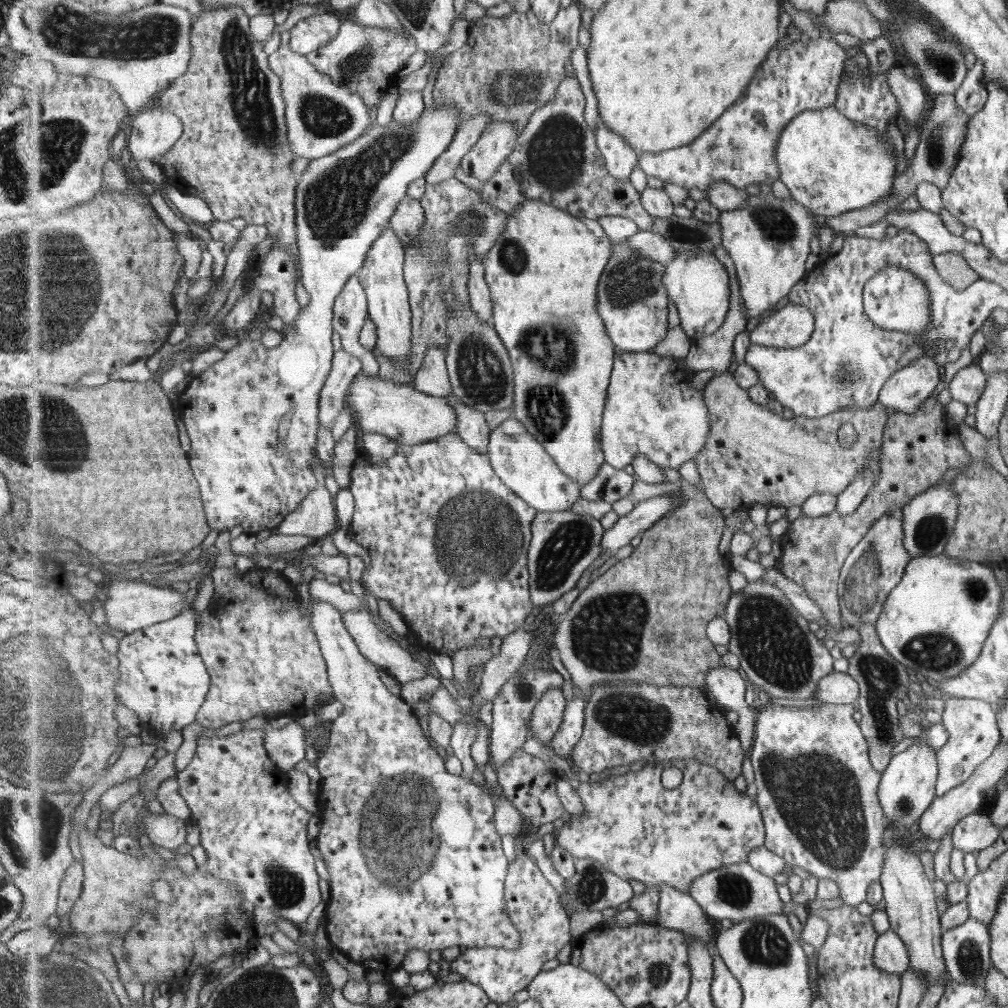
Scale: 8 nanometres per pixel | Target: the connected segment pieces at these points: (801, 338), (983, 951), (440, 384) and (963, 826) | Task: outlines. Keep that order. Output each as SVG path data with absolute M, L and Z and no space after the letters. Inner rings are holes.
M788 303L766 317L752 330L752 345L797 348L807 344L816 332L816 318L806 306Z
M968 917L963 924L946 931L943 930L940 937L940 946L948 976L959 984L984 986L984 980L991 965L990 956L988 955L989 944L991 944L991 939L988 935L987 925L971 917Z
M432 346L428 350L412 385L423 394L434 397L448 397L453 394L446 352L441 347Z
M981 806L963 817L954 826L950 834L953 849L971 853L993 844L999 836L1000 829L990 821L988 816L990 810L989 806Z

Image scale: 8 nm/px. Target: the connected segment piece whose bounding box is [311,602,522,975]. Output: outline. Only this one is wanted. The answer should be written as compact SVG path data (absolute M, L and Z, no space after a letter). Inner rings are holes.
M327 602L311 603L313 613L313 631L315 632L321 652L328 667L328 677L334 688L334 696L344 707L343 713L332 722L326 749L322 749L316 761L321 774L321 791L318 793L321 829L317 836L317 846L323 856L327 873L330 876L325 907L325 928L329 942L343 953L349 960L362 966L365 971L372 970L389 974L403 967L404 958L411 949L445 950L452 946L516 949L521 946L521 933L512 921L506 902L506 881L511 862L507 860L501 848L501 835L496 825L495 802L485 788L471 782L461 775L453 775L446 768L444 758L429 744L419 718L413 706L400 697L395 696L381 680L377 666L370 662L357 646L357 641L348 632L342 619L342 613L333 604Z

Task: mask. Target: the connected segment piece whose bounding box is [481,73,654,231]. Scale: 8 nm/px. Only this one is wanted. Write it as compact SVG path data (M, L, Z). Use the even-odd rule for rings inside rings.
M571 73L566 74L566 80L560 84L556 100L535 111L535 115L520 132L515 151L508 156L508 160L503 162L499 171L485 182L481 191L482 197L485 198L486 204L509 215L512 215L517 206L523 205L525 201L540 200L561 210L569 211L579 218L599 220L607 215L625 216L634 220L641 230L651 231L654 217L643 206L641 192L635 189L629 179L625 182L617 182L609 174L605 157L597 146L597 133L593 132L593 128L585 120L585 108L587 102L581 90L580 80L577 76L573 77Z

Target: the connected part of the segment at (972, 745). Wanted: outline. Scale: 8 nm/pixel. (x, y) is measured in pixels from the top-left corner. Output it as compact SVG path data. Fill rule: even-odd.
M947 699L941 713L942 726L947 730L949 738L945 744L936 750L937 776L934 796L939 797L948 790L961 784L971 776L971 773L992 753L994 746L1000 742L999 730L996 726L995 709L992 704L977 699Z

